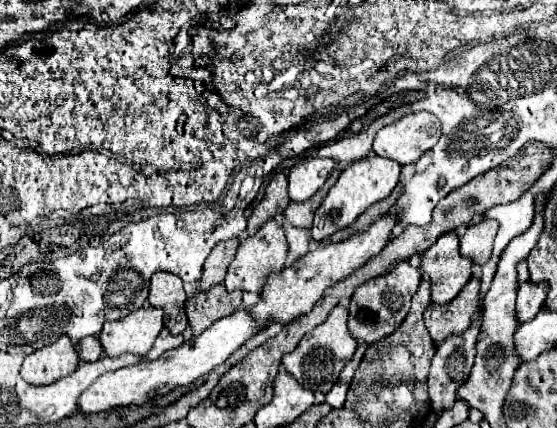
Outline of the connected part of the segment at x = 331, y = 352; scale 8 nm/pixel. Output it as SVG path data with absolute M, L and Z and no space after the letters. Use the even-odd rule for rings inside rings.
M337 306L331 310L331 314L327 316L327 320L323 324L319 324L317 328L313 328L301 342L299 346L283 356L283 366L287 368L287 372L291 376L295 376L299 380L299 384L303 384L305 388L311 388L313 392L323 392L327 394L333 384L337 382L343 366L351 360L351 356L355 354L357 348L357 340L349 334L347 330L347 308Z

